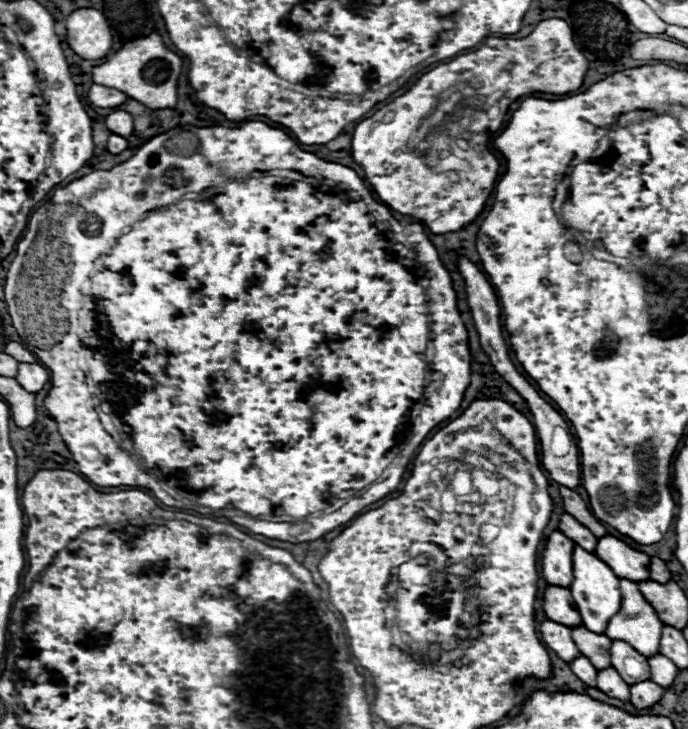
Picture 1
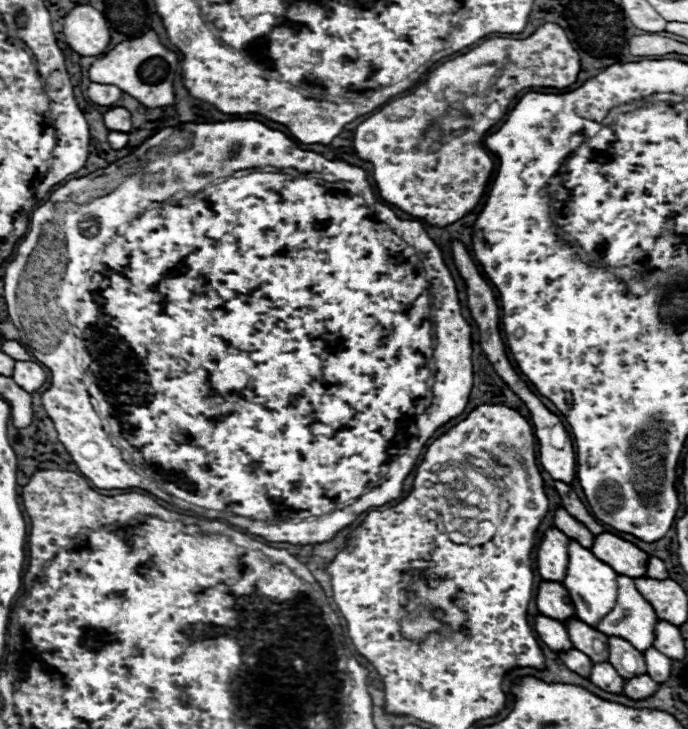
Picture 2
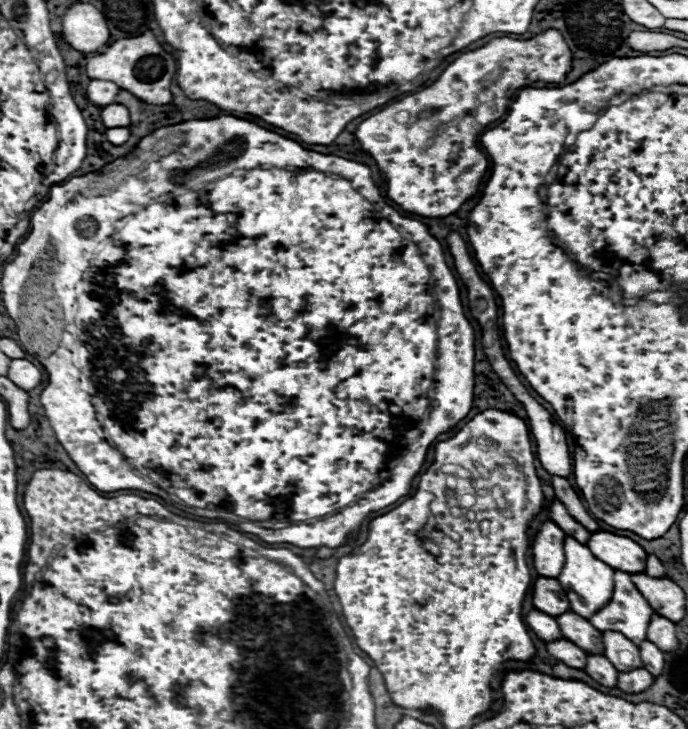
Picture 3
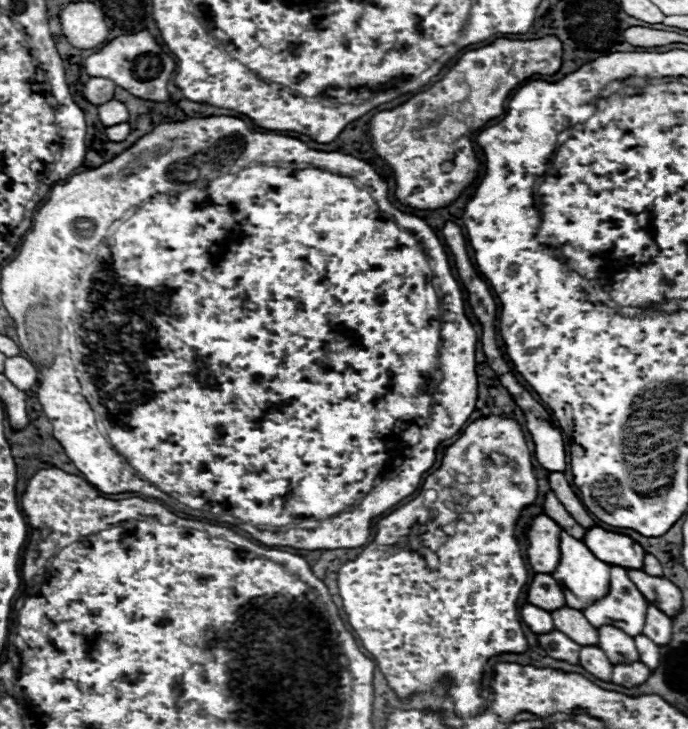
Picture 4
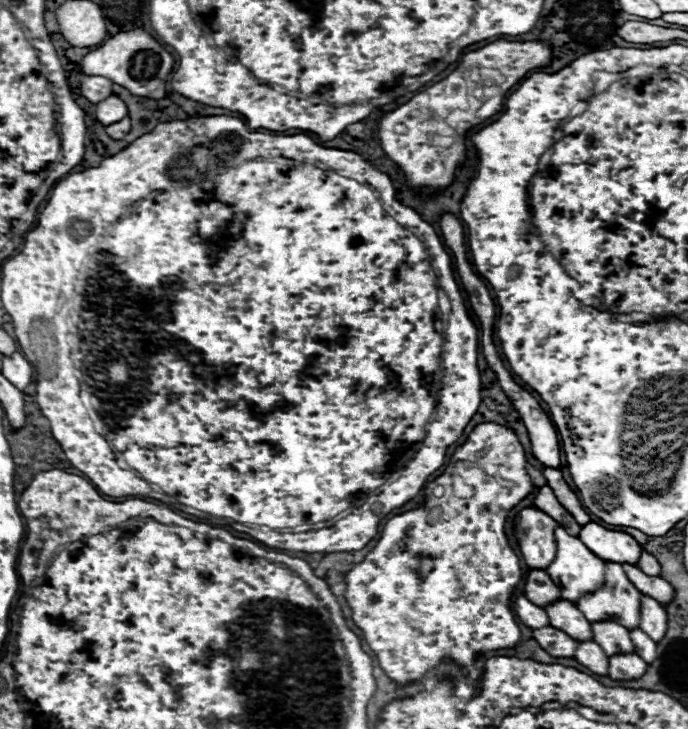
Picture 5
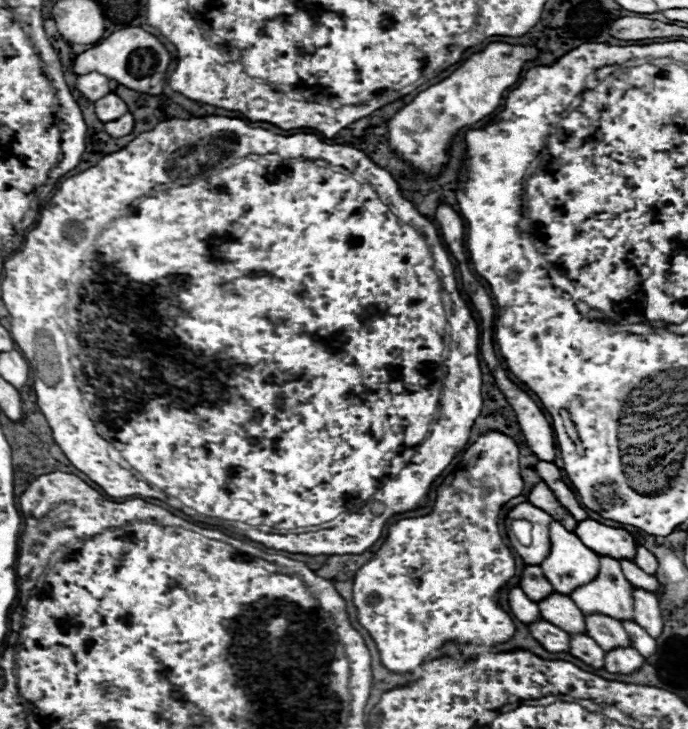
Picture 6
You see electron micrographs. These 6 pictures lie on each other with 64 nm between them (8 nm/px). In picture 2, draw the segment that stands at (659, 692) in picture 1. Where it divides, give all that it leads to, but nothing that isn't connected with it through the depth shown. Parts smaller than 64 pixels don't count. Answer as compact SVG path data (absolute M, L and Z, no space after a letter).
M648 674L630 678L630 680L624 682L624 692L632 700L646 700L652 694L656 694L656 690L658 690L658 684Z

